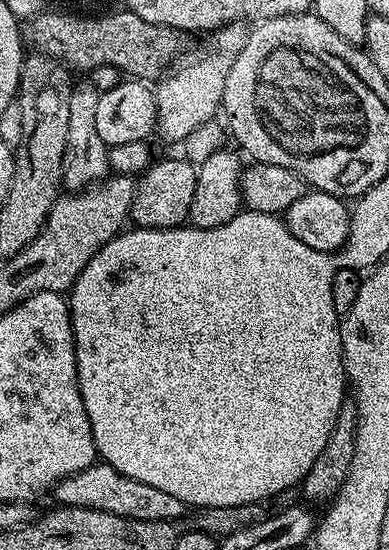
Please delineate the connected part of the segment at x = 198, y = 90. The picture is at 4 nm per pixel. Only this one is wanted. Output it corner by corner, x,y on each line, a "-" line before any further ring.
245,22
223,25
208,37
210,52
205,52
202,56
187,61
186,64
178,63
172,71
162,75
156,81
157,127
155,132
158,137
161,135
165,140
182,142
191,130
198,129
199,126
218,115
227,74
235,58
239,58
239,50
247,46
250,31
250,25

